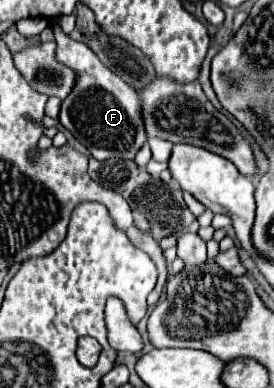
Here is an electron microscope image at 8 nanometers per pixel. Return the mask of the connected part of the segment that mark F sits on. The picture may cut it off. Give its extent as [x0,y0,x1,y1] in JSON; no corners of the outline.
[50,19,146,161]

